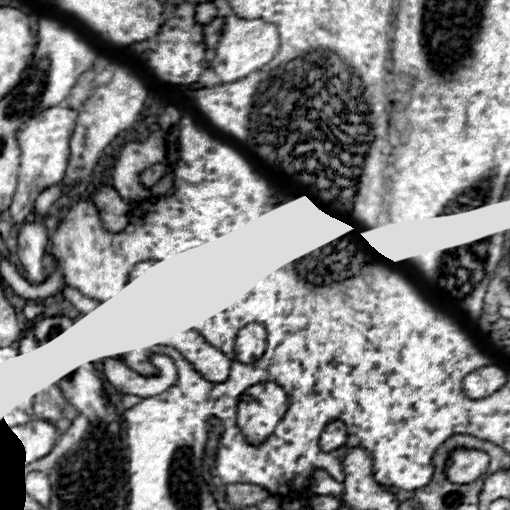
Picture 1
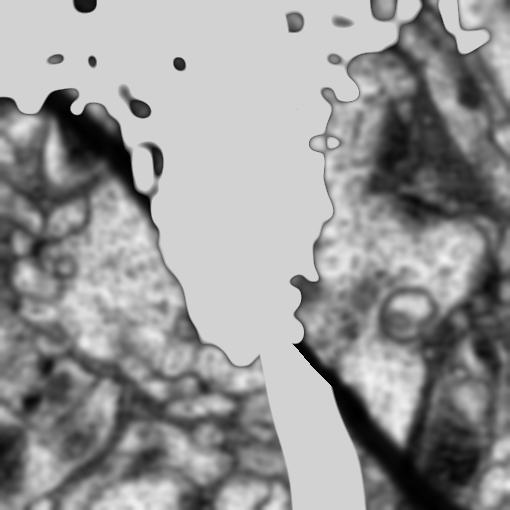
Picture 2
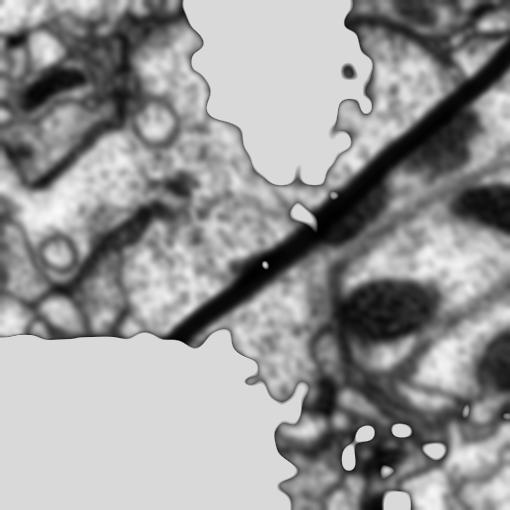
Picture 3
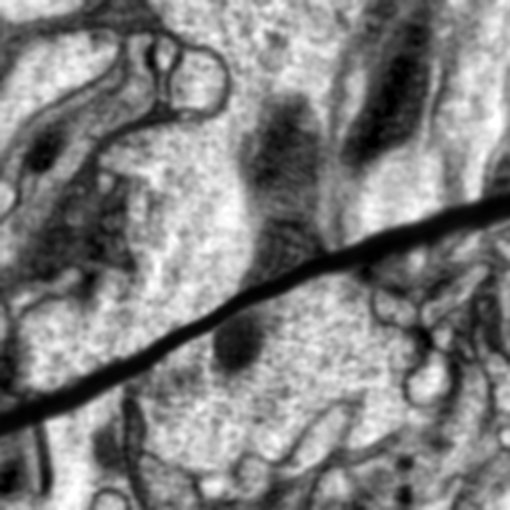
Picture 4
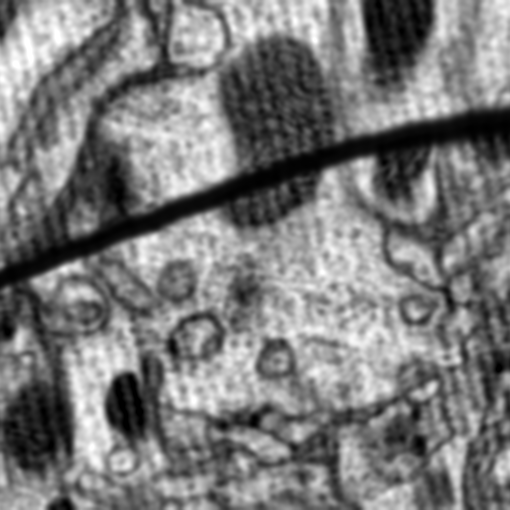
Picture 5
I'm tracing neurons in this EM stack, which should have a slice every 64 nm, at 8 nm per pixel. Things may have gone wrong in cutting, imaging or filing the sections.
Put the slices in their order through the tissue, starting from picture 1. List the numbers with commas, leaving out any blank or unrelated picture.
1, 5, 2, 4, 3

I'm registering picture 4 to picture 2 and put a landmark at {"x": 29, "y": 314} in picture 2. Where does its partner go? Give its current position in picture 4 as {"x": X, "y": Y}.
{"x": 435, "y": 418}

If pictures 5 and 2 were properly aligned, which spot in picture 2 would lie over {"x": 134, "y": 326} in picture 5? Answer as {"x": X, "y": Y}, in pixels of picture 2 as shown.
{"x": 352, "y": 332}

